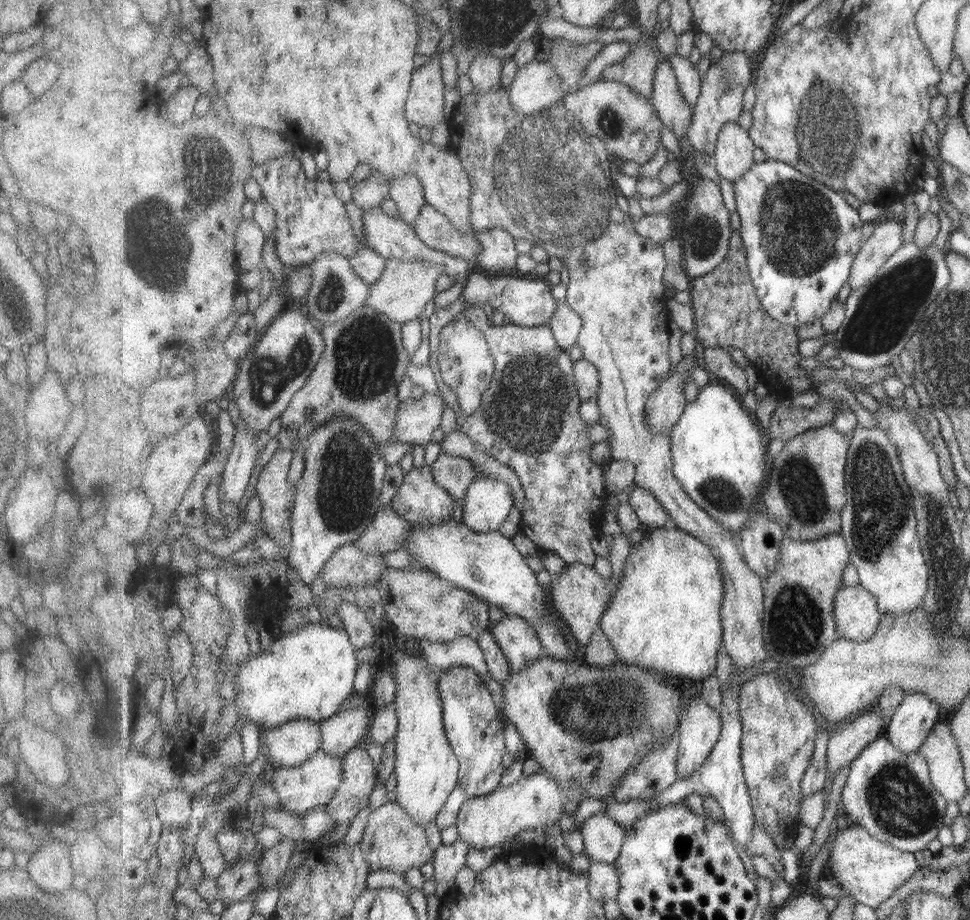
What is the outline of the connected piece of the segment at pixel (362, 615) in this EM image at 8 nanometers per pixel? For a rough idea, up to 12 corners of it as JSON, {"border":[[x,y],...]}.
{"border":[[351,602],[336,611],[357,650],[375,644],[377,628]]}

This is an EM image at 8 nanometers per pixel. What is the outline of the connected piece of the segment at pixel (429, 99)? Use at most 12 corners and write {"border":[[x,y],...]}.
{"border":[[432,56],[414,71],[406,118],[445,122],[445,82]]}

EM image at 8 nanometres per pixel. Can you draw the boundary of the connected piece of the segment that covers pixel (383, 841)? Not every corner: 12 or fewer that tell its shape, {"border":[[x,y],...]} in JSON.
{"border":[[387,802],[360,847],[372,871],[433,862],[425,825]]}

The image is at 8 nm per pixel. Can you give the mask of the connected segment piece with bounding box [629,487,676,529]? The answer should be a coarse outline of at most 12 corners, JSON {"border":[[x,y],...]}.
{"border":[[635,487],[629,500],[642,524],[676,528],[657,496]]}

